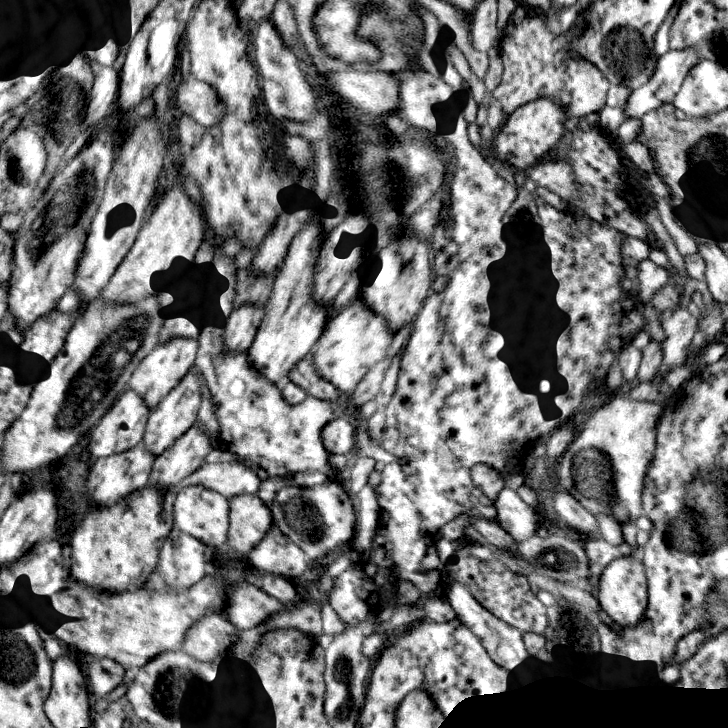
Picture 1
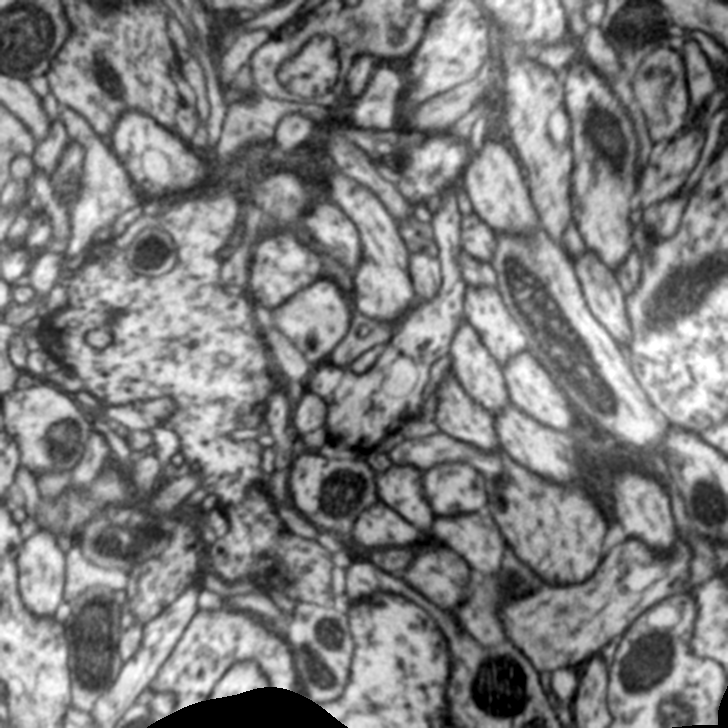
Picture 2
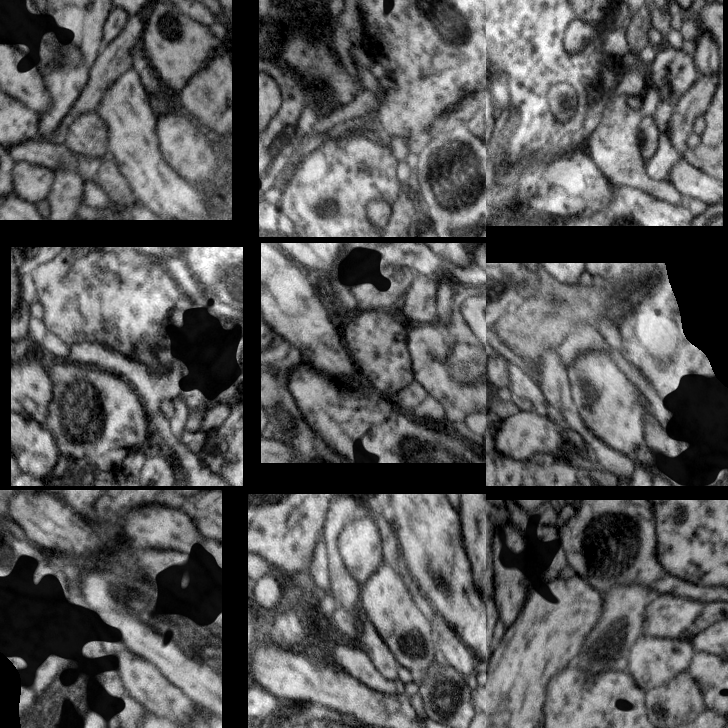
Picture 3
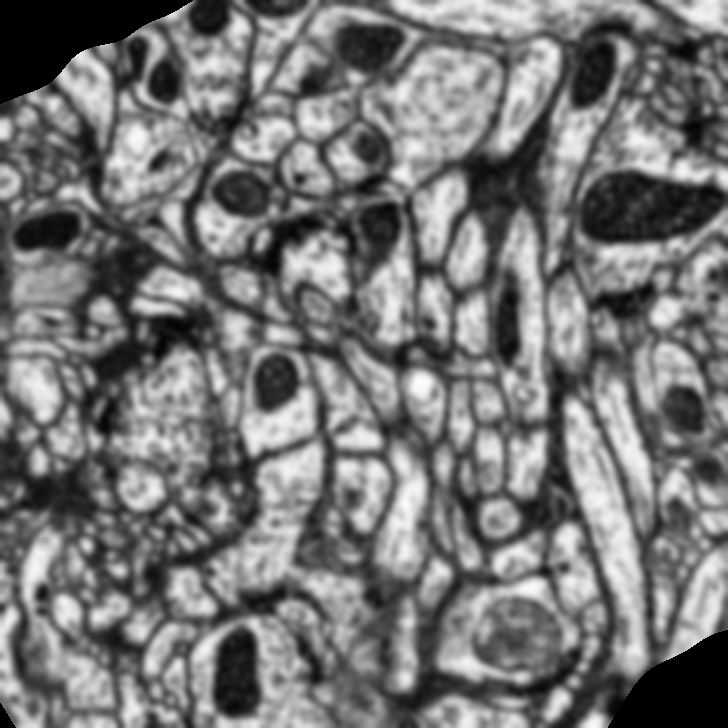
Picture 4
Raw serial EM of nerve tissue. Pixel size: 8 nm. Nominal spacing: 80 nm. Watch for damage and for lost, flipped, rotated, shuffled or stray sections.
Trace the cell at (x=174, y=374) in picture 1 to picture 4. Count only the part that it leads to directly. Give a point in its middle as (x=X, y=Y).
(x=470, y=335)

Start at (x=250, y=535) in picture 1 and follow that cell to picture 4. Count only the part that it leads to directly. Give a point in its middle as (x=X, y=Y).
(x=303, y=170)

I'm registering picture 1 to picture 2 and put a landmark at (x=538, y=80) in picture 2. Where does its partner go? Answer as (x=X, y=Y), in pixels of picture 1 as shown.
(x=143, y=121)

